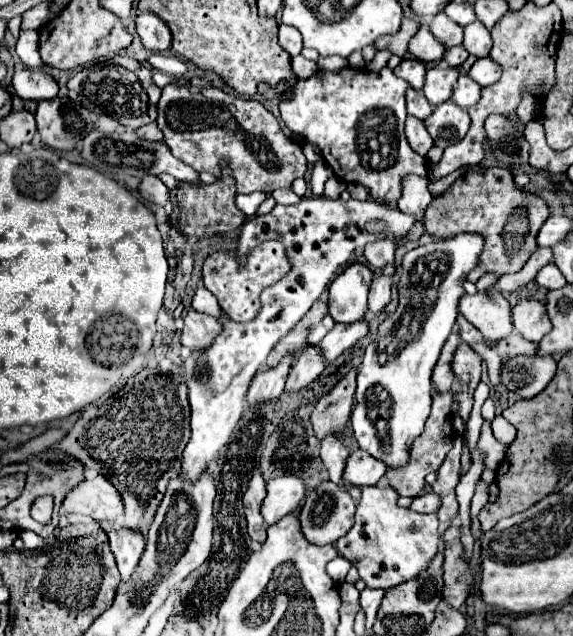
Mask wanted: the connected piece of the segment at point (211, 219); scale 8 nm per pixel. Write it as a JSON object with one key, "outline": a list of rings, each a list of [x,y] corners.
{"outline":[[[222,163],[222,179],[218,183],[180,183],[176,189],[170,189],[170,203],[172,203],[172,215],[170,215],[170,225],[178,229],[178,233],[194,239],[204,239],[212,235],[224,235],[236,231],[244,221],[246,215],[234,205],[234,179],[230,177],[230,169]]]}

